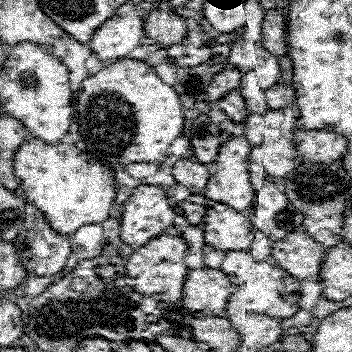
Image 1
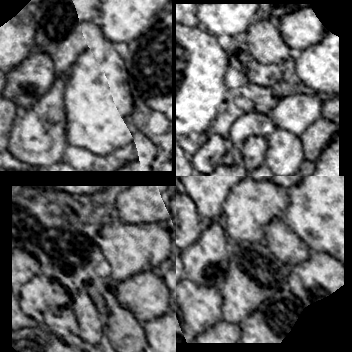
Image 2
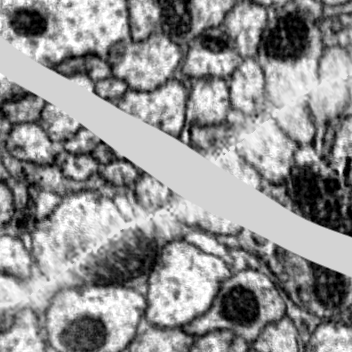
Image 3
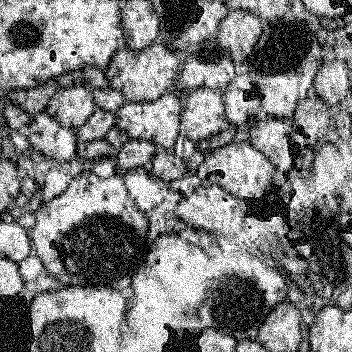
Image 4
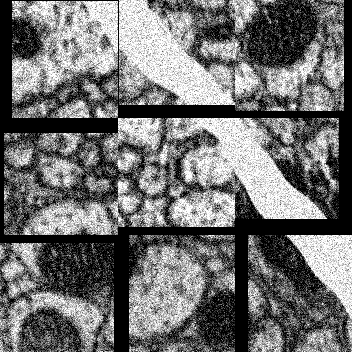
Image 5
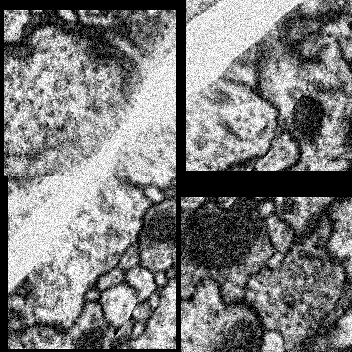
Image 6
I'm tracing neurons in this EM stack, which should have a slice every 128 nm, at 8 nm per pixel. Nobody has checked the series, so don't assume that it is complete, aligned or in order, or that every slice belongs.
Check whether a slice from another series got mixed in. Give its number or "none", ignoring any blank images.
6

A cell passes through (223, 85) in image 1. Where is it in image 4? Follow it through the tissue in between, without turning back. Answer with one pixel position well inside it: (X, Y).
(88, 151)

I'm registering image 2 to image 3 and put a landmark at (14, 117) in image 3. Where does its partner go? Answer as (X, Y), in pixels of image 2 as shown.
(319, 126)

